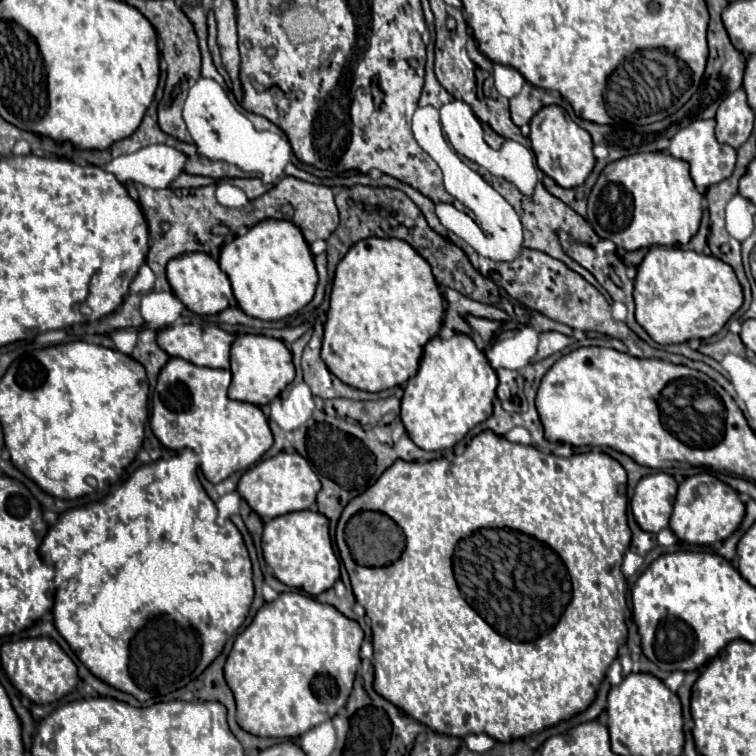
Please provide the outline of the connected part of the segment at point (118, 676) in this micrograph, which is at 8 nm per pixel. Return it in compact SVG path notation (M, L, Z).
M184 448L178 454L170 456L168 460L156 460L156 462L140 466L126 482L118 486L116 492L88 506L66 510L64 514L60 514L58 522L48 528L48 534L44 536L42 546L40 546L40 554L42 558L52 560L56 568L54 580L58 584L58 590L56 590L56 600L54 600L54 624L56 624L56 630L70 644L74 654L80 658L80 662L96 678L108 682L110 686L122 692L132 694L140 702L146 702L156 696L166 696L178 688L184 688L194 678L198 678L206 670L206 666L222 652L226 640L242 626L254 598L252 564L250 564L250 556L242 540L242 534L234 526L234 522L226 520L224 524L218 524L216 516L218 516L216 504L210 500L210 496L206 494L204 486L198 480L198 456L190 448Z

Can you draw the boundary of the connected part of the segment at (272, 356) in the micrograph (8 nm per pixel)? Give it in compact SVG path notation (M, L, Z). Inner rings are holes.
M240 334L231 346L230 372L232 382L228 388L228 396L232 400L264 406L272 402L294 380L292 354L284 346L284 342L278 338L258 336L258 334Z

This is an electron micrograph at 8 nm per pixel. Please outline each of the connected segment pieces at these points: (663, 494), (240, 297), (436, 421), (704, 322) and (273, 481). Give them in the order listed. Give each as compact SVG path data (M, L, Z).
M664 472L648 474L638 482L632 498L632 512L642 530L656 534L668 526L676 488L676 480Z
M262 220L244 236L224 244L218 262L232 282L238 306L254 318L280 320L302 310L314 298L318 284L314 256L300 228L290 220Z
M434 336L422 352L416 376L402 396L402 422L412 442L422 450L444 450L460 442L468 430L492 414L498 376L470 336Z
M654 246L638 266L634 280L636 320L658 344L710 338L742 306L742 286L730 264L694 250Z
M280 452L272 458L258 462L256 466L248 468L240 482L238 492L250 504L250 508L262 518L276 518L288 512L308 510L316 502L316 494L320 490L320 480L310 468L310 464L298 452Z

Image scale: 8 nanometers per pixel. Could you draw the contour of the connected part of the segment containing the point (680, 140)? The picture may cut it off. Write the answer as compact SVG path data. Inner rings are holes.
M714 120L690 122L686 128L676 132L676 136L670 140L670 148L668 148L674 158L686 160L690 164L690 174L692 174L692 180L698 190L706 190L708 186L726 180L732 174L734 162L736 162L736 150L730 144L720 144L716 140L714 124L716 124Z

